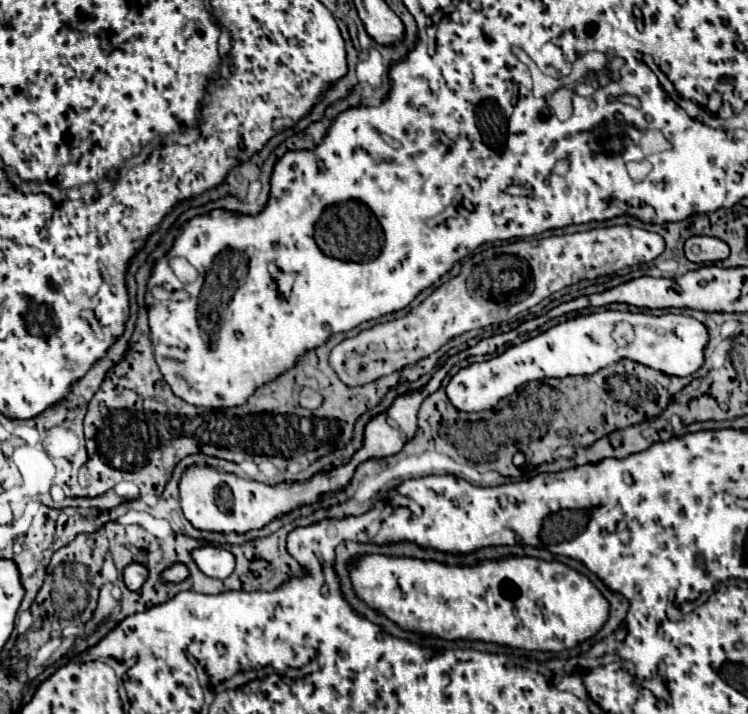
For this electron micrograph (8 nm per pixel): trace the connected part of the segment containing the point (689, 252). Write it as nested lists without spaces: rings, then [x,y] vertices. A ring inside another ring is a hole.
[[[693,236],[685,242],[685,256],[695,264],[711,264],[729,256],[729,246],[711,236]]]

